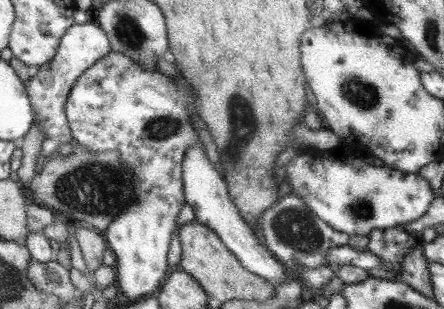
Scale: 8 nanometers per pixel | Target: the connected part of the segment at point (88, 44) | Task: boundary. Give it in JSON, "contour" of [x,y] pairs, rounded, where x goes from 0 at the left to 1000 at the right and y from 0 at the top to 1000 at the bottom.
{"contour":[[[214,65],[194,78],[167,78],[137,126],[128,178],[104,210],[72,227],[68,259],[56,265],[56,291],[68,314],[77,356],[77,398],[95,411],[97,466],[95,505],[108,508],[128,498],[131,476],[158,463],[164,447],[162,417],[155,411],[153,366],[146,337],[171,278],[173,259],[200,230],[221,194],[234,191],[252,165],[252,136],[245,117]]]}

